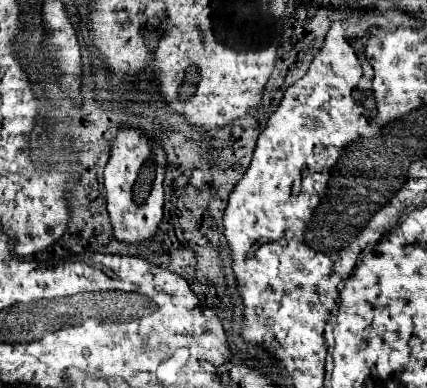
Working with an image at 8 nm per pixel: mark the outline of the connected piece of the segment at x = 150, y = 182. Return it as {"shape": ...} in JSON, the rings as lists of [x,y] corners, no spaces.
{"shape":[[[120,130],[112,142],[112,156],[104,168],[104,188],[112,234],[124,244],[144,244],[156,236],[162,222],[166,154],[156,142],[148,142],[134,130]]]}

